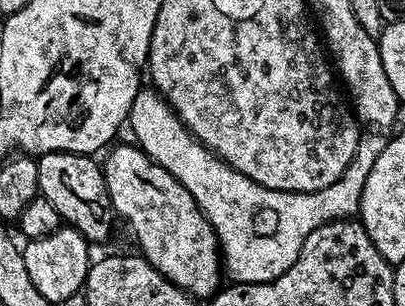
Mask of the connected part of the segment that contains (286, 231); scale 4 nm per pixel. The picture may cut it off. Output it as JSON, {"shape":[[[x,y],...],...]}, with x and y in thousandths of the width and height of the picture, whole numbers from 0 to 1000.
{"shape":[[[351,288],[333,314],[333,327],[323,340],[314,412],[316,422],[328,422],[326,461],[346,477],[348,493],[365,516],[383,520],[402,549],[412,549],[412,562],[422,562],[422,575],[432,575],[432,588],[442,588],[442,601],[452,601],[452,614],[462,614],[462,627],[472,627],[481,667],[506,699],[509,719],[523,732],[526,755],[536,761],[536,797],[546,807],[553,892],[563,905],[568,895],[575,905],[568,912],[578,925],[667,922],[699,902],[699,889],[709,889],[709,876],[719,876],[719,863],[728,863],[728,850],[748,810],[748,784],[758,784],[758,771],[768,771],[768,758],[778,758],[778,745],[810,725],[869,716],[889,690],[906,575],[916,575],[916,549],[926,549],[926,523],[936,523],[936,497],[946,497],[956,461],[953,441],[941,431],[894,435],[891,451],[881,461],[877,510],[867,523],[867,536],[857,536],[847,575],[837,575],[837,588],[827,588],[827,601],[765,634],[738,634],[731,621],[649,614],[640,601],[630,601],[630,588],[620,588],[605,569],[570,549],[551,520],[514,490],[449,405],[415,333],[375,288]]]}

